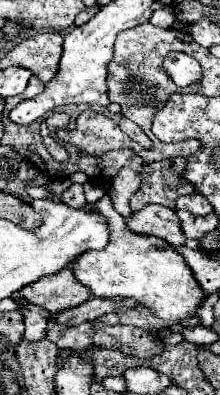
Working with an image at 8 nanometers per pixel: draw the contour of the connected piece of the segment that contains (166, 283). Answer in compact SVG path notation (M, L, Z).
M108 196L96 204L84 204L84 210L100 212L108 224L110 240L102 250L82 252L72 260L72 270L78 282L90 288L98 298L134 298L142 306L154 310L154 314L166 322L182 322L196 316L196 308L204 300L204 292L196 284L184 258L162 238L136 234L126 226L126 220L114 210Z

